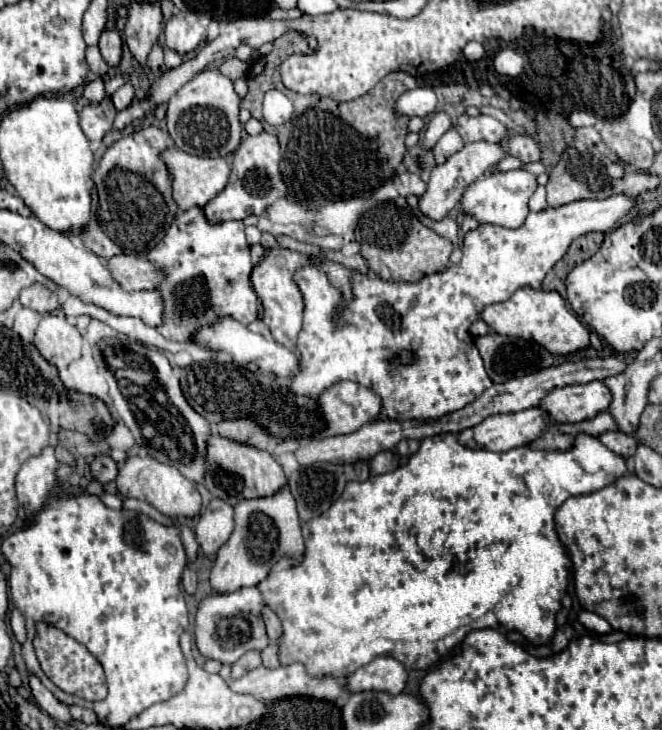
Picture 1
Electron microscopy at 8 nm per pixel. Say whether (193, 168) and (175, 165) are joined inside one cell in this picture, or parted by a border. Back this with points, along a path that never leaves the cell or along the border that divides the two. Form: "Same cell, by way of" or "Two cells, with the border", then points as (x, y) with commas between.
Same cell, by way of (184, 164)

